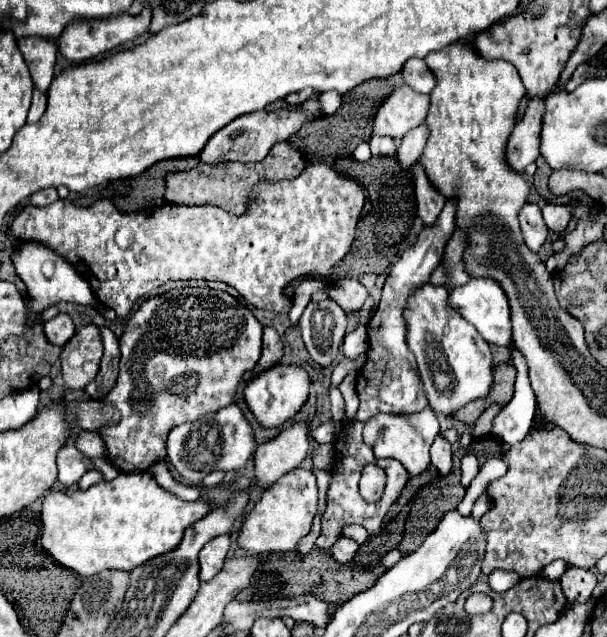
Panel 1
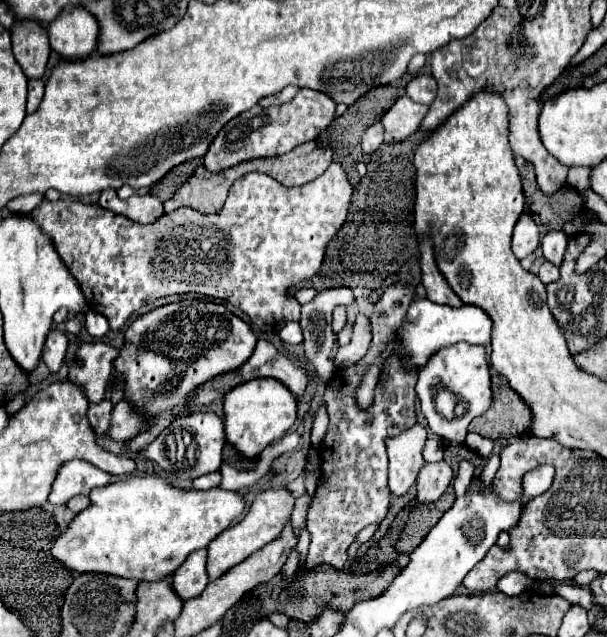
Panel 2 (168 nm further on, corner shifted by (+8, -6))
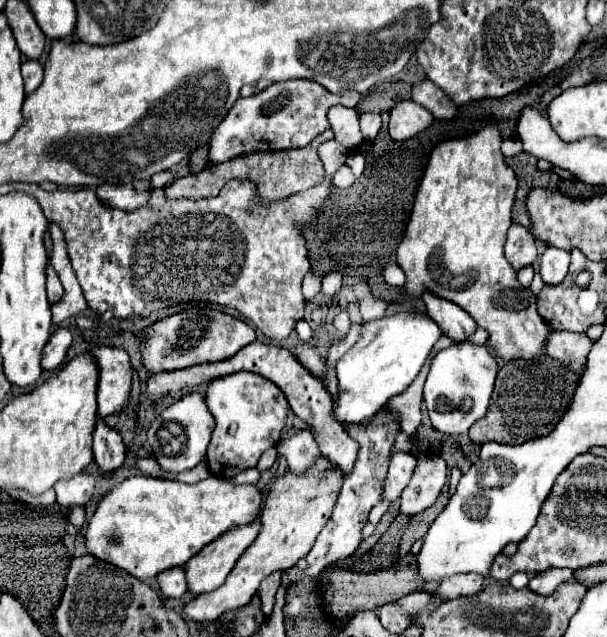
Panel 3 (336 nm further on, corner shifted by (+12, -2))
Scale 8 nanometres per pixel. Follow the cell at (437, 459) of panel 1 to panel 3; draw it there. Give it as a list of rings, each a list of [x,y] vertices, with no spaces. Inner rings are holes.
[[[432,454],[420,456],[414,476],[402,492],[400,512],[412,516],[430,508],[436,502],[442,486],[446,484],[446,478],[448,478],[448,466],[442,456]]]

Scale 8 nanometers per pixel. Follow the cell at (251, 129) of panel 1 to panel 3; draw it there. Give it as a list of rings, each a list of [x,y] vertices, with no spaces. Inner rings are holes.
[[[296,80],[296,82],[276,82],[272,86],[268,86],[266,90],[262,90],[256,96],[250,98],[238,98],[236,106],[232,106],[232,110],[226,114],[224,122],[216,128],[216,134],[210,140],[210,152],[208,152],[208,162],[210,164],[220,164],[226,160],[232,160],[236,156],[242,154],[252,154],[252,152],[266,152],[266,150],[288,150],[288,148],[304,148],[308,146],[320,132],[328,130],[328,110],[336,104],[344,104],[354,108],[360,102],[360,94],[356,94],[354,90],[342,90],[340,94],[332,94],[328,90],[324,90],[324,86],[316,86],[316,82],[304,82],[304,80]]]

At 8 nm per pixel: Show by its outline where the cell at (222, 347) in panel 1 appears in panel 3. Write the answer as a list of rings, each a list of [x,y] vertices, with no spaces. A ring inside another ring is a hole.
[[[186,308],[184,312],[166,316],[154,322],[150,328],[146,328],[140,342],[140,354],[144,368],[150,374],[158,374],[190,368],[196,364],[228,360],[238,350],[248,346],[254,338],[256,338],[254,330],[230,314],[212,308]]]

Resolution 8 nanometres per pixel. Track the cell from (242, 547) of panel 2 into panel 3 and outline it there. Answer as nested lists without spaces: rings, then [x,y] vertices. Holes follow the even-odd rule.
[[[256,516],[252,522],[248,522],[244,526],[236,526],[232,530],[224,532],[222,538],[216,538],[208,546],[204,546],[204,550],[200,550],[200,554],[196,554],[196,558],[190,558],[188,564],[186,564],[188,592],[192,596],[196,596],[196,594],[202,594],[202,592],[212,592],[218,586],[222,586],[226,576],[228,576],[228,572],[234,568],[234,564],[238,562],[242,552],[256,540],[260,530],[262,530],[262,522],[260,522],[260,516]]]

